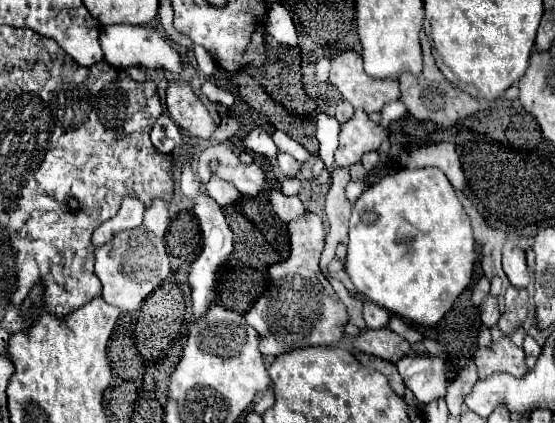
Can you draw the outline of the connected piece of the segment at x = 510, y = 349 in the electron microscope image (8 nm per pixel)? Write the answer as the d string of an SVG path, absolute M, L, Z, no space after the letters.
M509 336L491 342L491 346L487 348L477 346L475 362L479 368L479 378L489 378L491 374L497 372L505 372L505 374L513 374L515 378L521 378L527 370L523 348L515 346Z

